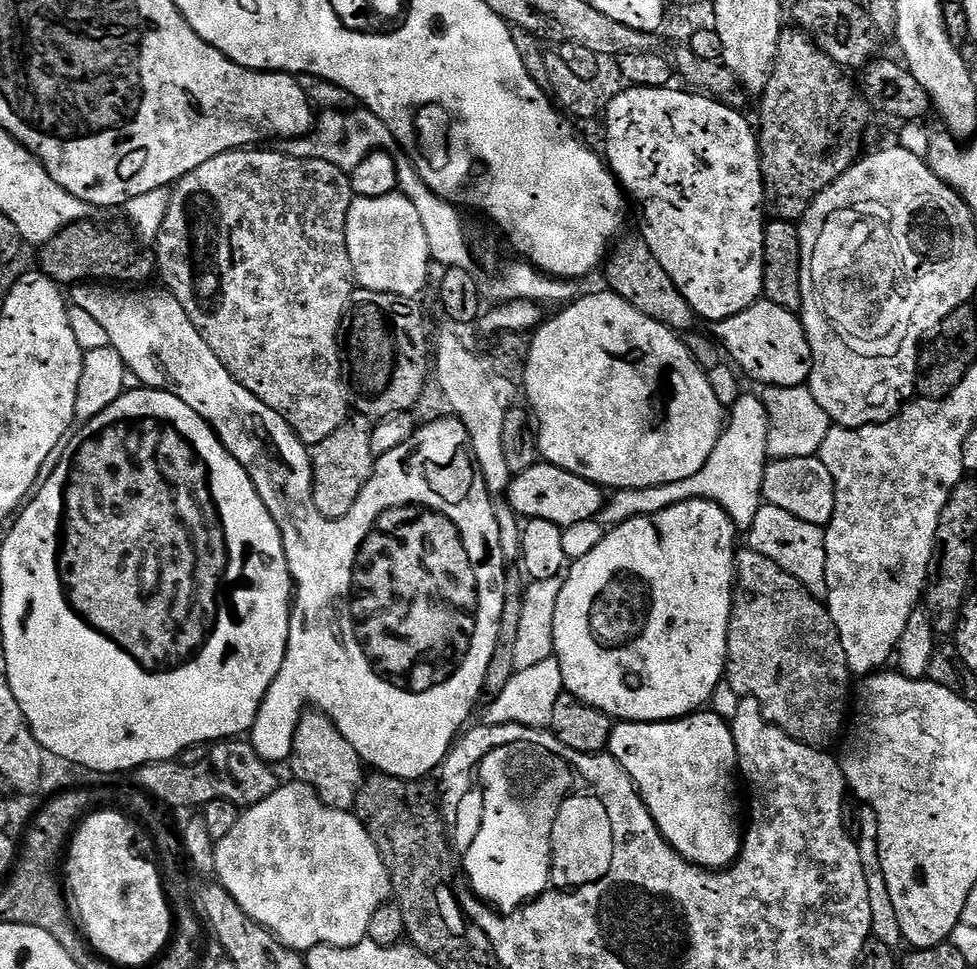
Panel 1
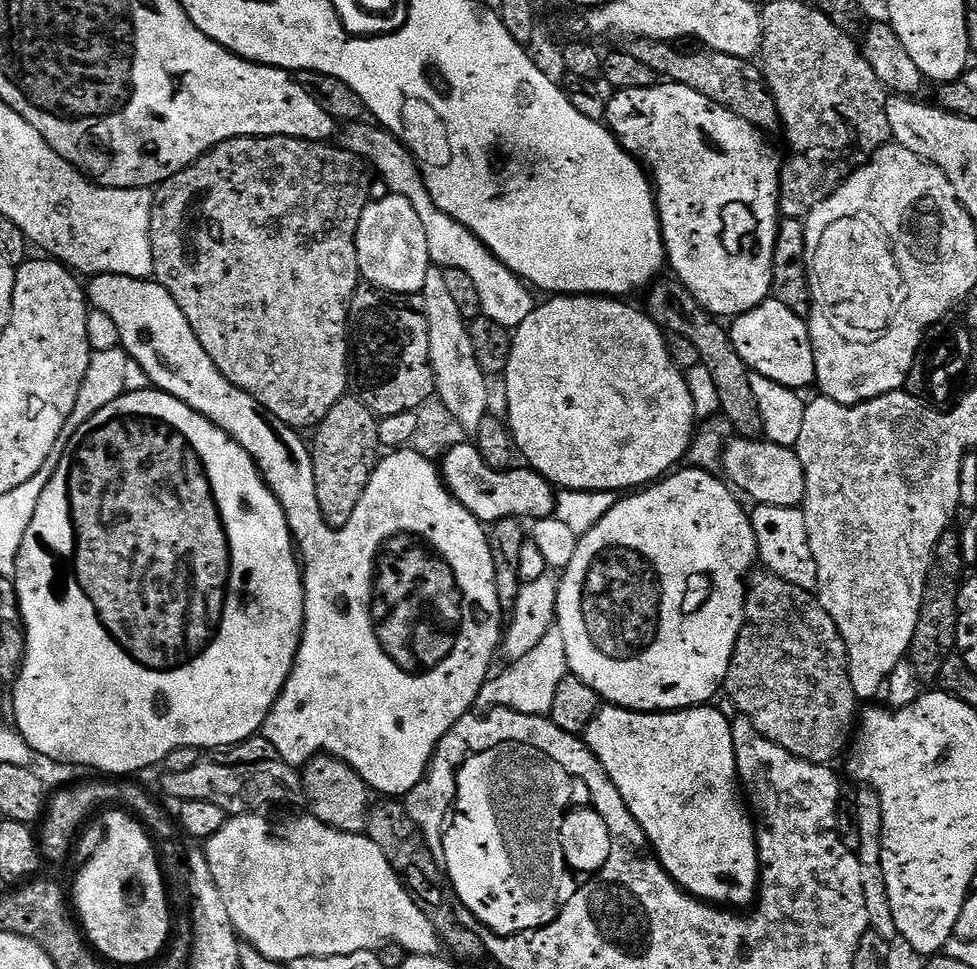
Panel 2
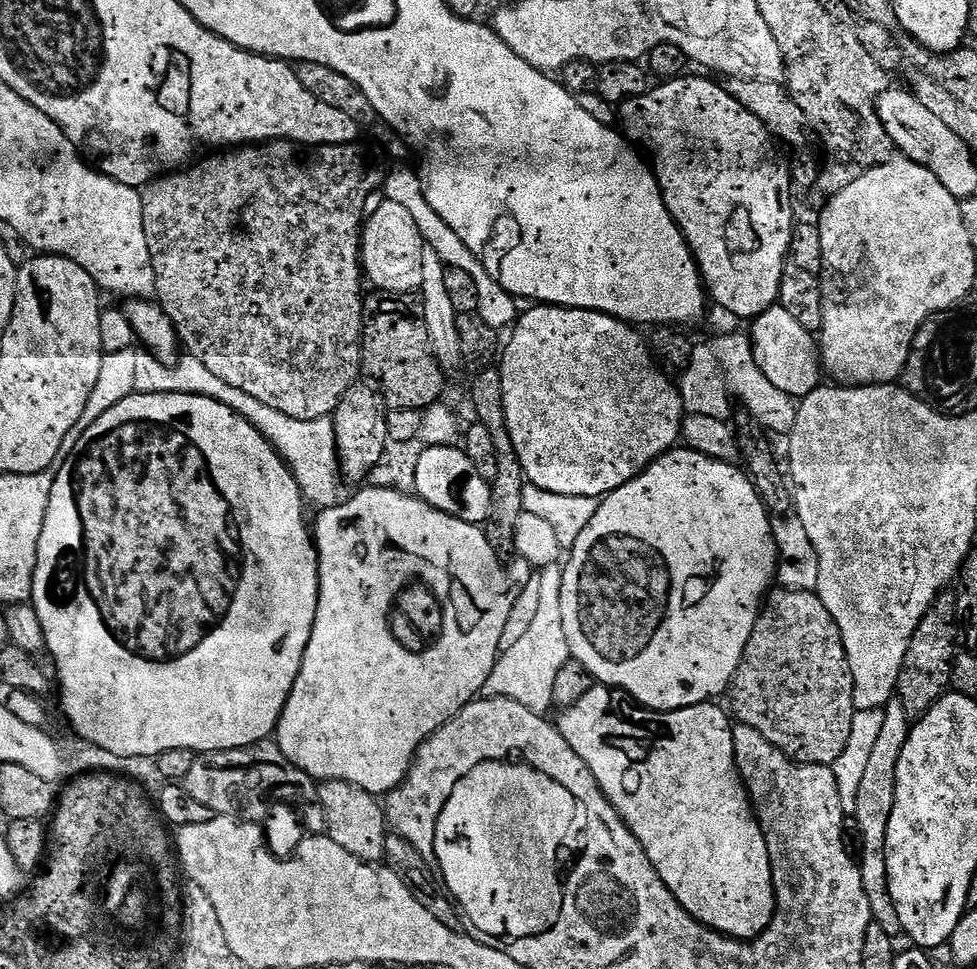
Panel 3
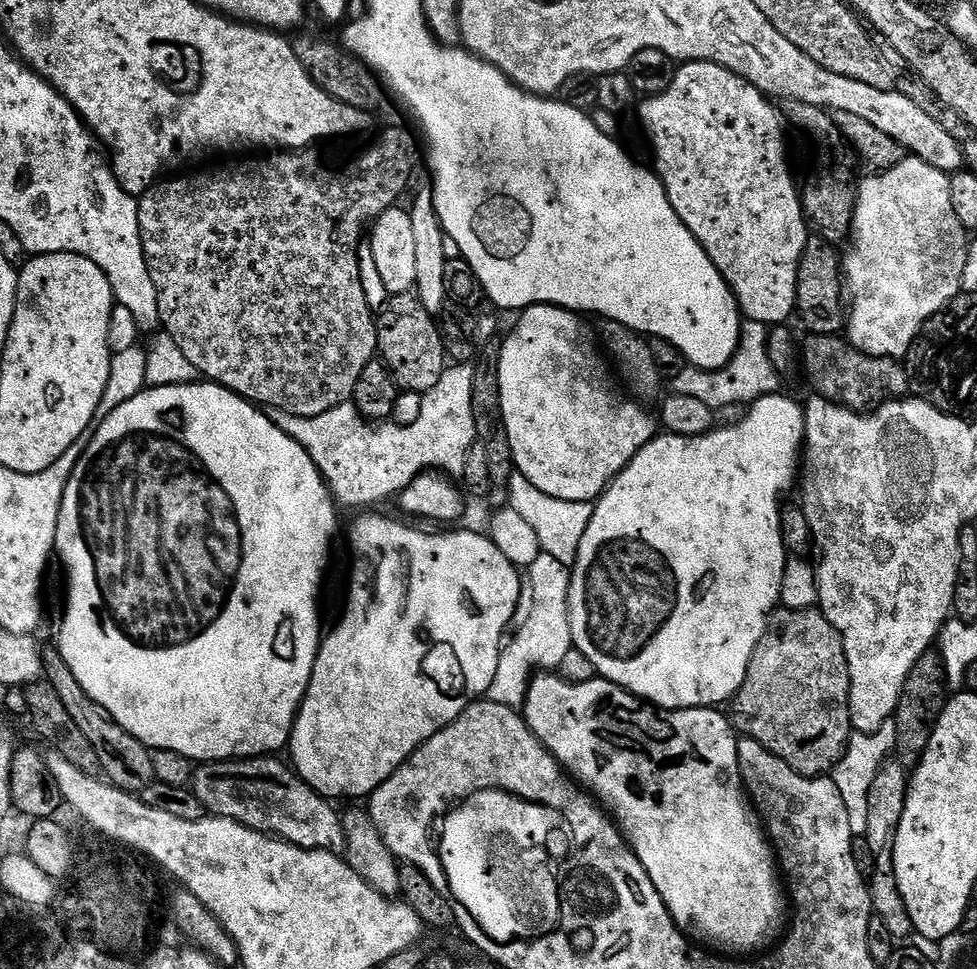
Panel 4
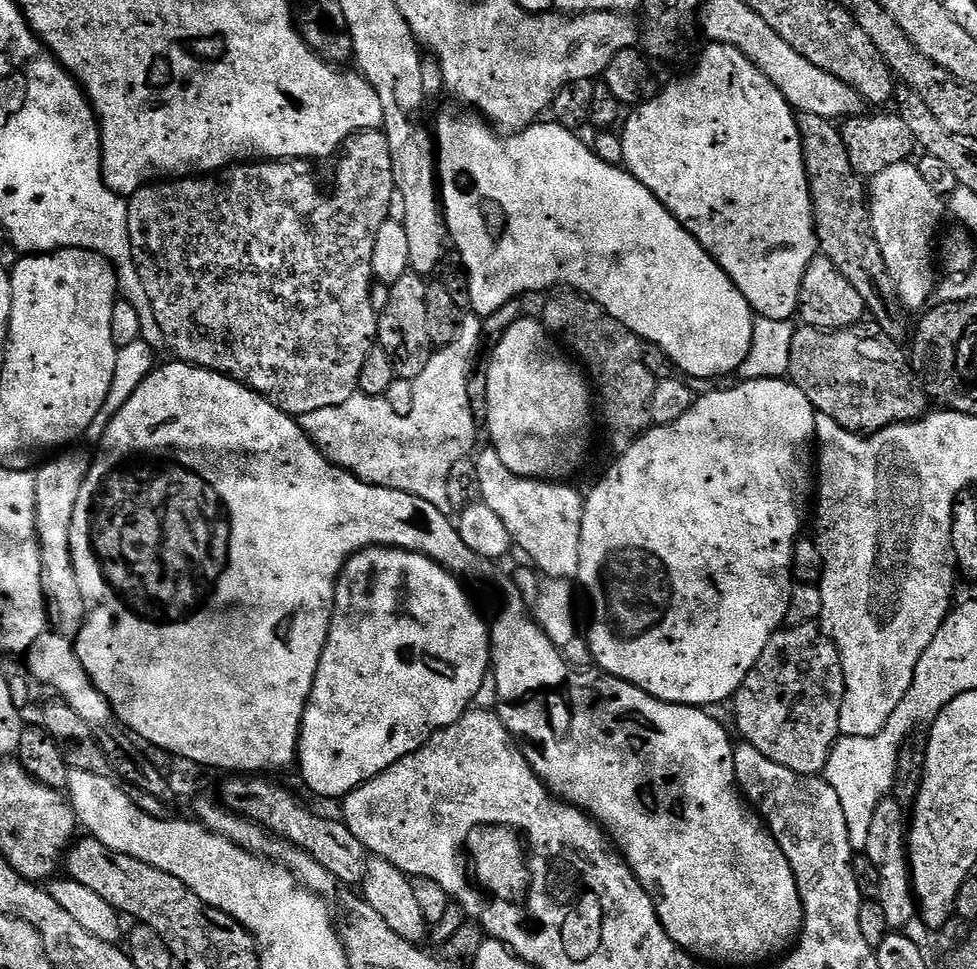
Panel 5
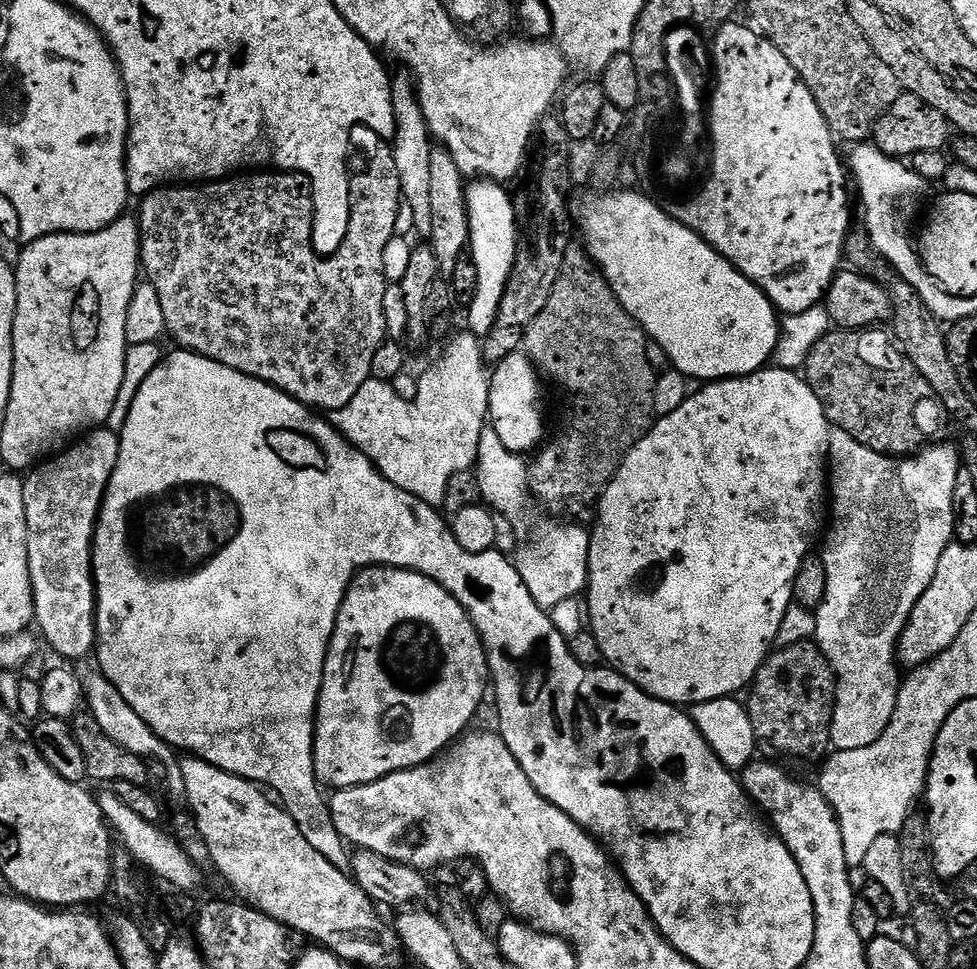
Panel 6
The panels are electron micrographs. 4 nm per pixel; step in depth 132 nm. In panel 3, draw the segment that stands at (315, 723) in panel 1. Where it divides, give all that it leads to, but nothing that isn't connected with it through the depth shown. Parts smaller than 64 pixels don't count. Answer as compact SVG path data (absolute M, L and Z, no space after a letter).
M337 780L323 781L319 789L329 838L338 842L346 854L354 854L354 858L367 864L379 865L385 859L386 838L390 834L383 803L361 788L353 788L352 785Z

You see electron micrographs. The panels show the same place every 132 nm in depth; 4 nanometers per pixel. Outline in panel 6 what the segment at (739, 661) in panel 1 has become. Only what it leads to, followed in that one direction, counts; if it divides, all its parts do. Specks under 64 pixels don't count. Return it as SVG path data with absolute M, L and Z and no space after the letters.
M815 643L776 648L756 671L747 696L750 722L754 722L754 734L761 745L769 744L774 751L796 760L819 761L829 751L836 675Z

